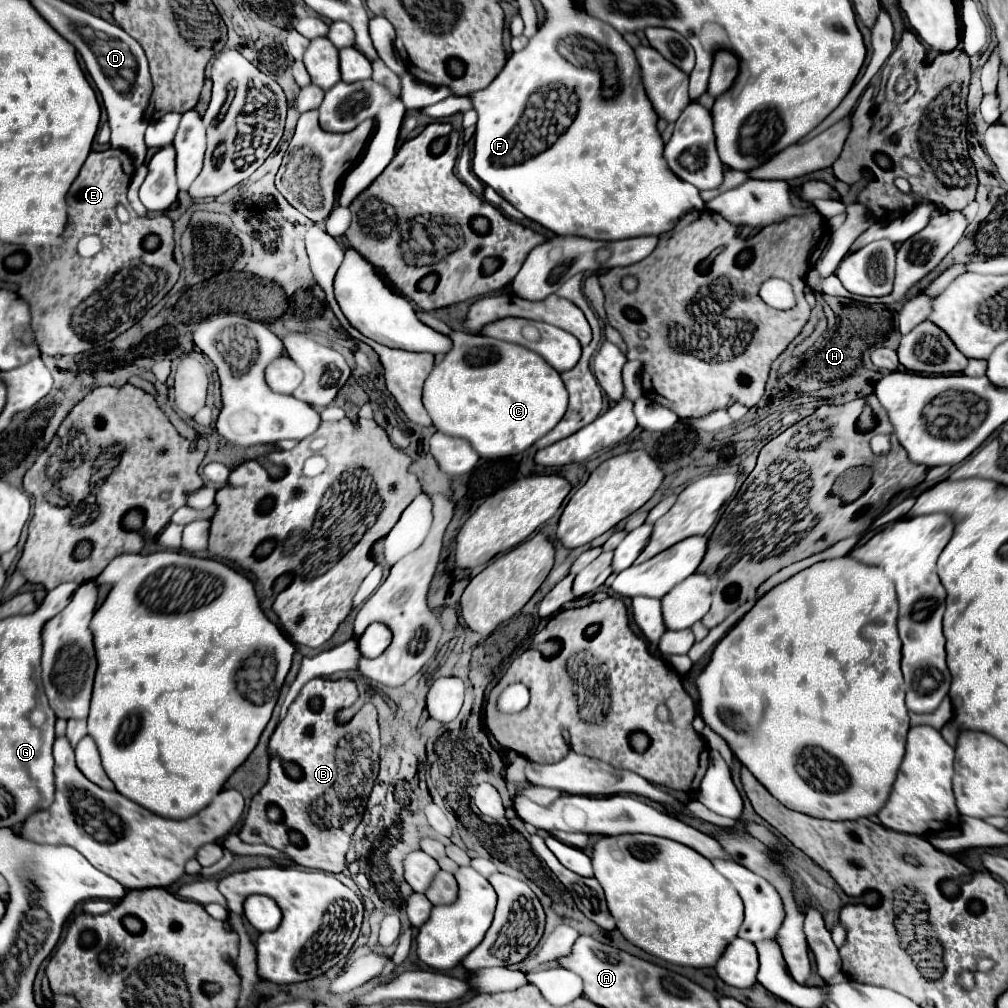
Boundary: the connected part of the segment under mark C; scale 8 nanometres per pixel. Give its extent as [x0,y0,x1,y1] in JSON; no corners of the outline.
[423,331,567,457]

